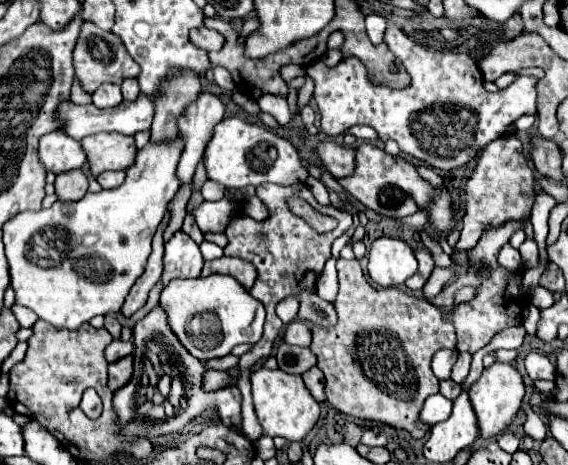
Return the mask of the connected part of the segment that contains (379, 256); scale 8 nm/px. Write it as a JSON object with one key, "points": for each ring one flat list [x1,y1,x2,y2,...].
{"points":[[379,237,369,249,367,271,379,287,397,287,415,275,417,259,405,241]]}

